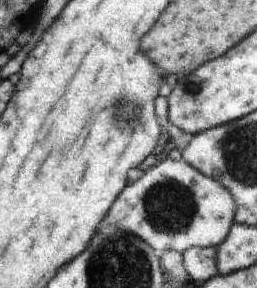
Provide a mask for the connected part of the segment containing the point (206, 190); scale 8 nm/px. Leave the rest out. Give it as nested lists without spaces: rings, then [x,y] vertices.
[[[167,157],[150,167],[142,177],[128,184],[126,189],[118,195],[118,199],[114,201],[114,205],[108,211],[108,225],[140,237],[158,255],[168,249],[182,253],[190,247],[217,248],[226,239],[232,224],[236,222],[235,213],[235,199],[229,189],[226,189],[212,177],[200,173],[192,165],[188,165],[183,158],[173,160]]]

